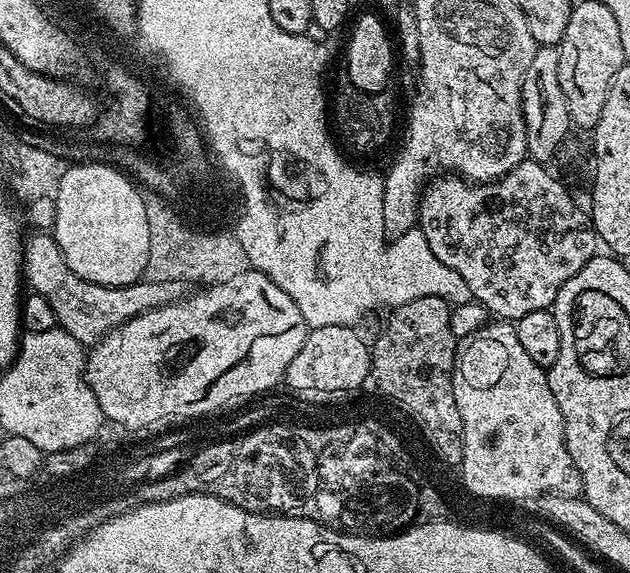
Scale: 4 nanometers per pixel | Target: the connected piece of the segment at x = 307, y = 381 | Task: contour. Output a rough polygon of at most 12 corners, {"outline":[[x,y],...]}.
{"outline":[[347,324],[311,329],[283,383],[354,392],[372,353]]}

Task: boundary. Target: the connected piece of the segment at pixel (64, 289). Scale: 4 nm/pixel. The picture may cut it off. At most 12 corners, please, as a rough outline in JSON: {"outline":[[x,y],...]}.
{"outline":[[55,235],[22,244],[23,279],[79,341],[185,295],[178,281],[121,288],[78,278]]}

